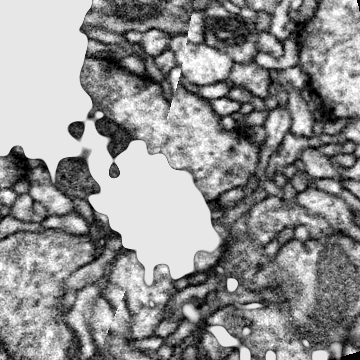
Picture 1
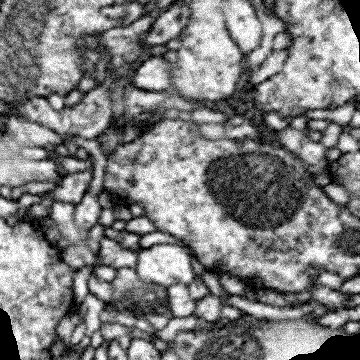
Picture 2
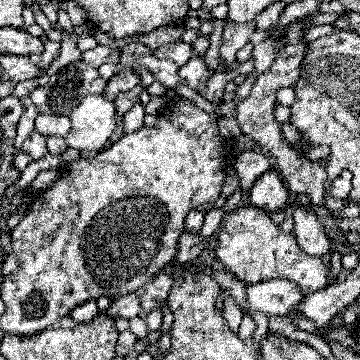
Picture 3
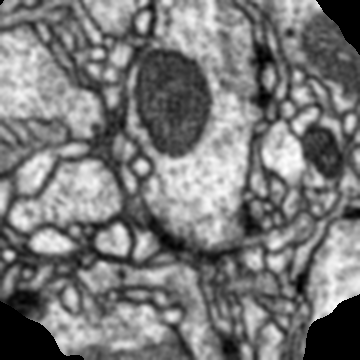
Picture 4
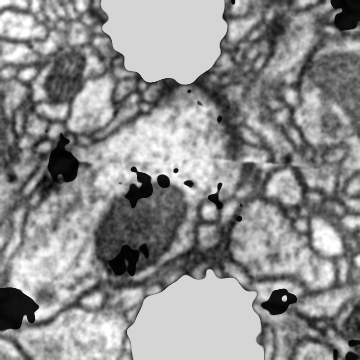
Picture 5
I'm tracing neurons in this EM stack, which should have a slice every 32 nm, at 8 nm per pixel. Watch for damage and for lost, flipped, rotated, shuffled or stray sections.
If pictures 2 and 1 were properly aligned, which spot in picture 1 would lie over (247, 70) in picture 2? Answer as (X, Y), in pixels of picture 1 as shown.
(101, 276)

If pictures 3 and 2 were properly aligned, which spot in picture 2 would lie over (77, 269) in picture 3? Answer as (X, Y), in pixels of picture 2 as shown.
(301, 217)

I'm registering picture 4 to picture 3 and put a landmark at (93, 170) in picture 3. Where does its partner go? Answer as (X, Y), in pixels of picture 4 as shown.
(244, 121)

